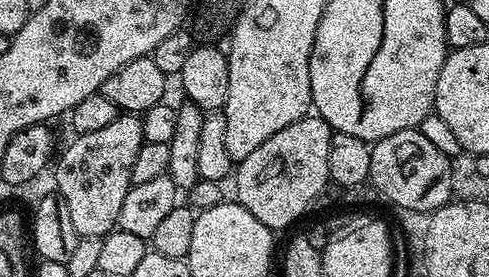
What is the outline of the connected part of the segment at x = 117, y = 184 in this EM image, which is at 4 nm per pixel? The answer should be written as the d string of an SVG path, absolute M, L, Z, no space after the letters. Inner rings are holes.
M121 114L113 118L109 126L75 136L72 141L64 152L62 149L58 153L53 164L55 184L59 187L56 188L57 195L69 209L76 234L80 237L105 237L116 230L121 205L125 203L125 194L129 194L132 186L133 161L137 159L137 150L141 150L145 142L143 121L135 114Z

